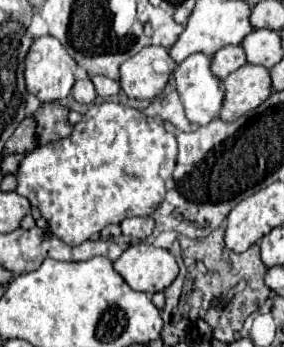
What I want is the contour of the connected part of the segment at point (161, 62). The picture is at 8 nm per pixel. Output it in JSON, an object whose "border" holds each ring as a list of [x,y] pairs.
{"border":[[[147,46],[133,58],[121,64],[121,90],[127,98],[151,100],[167,84],[175,62],[163,46]]]}

